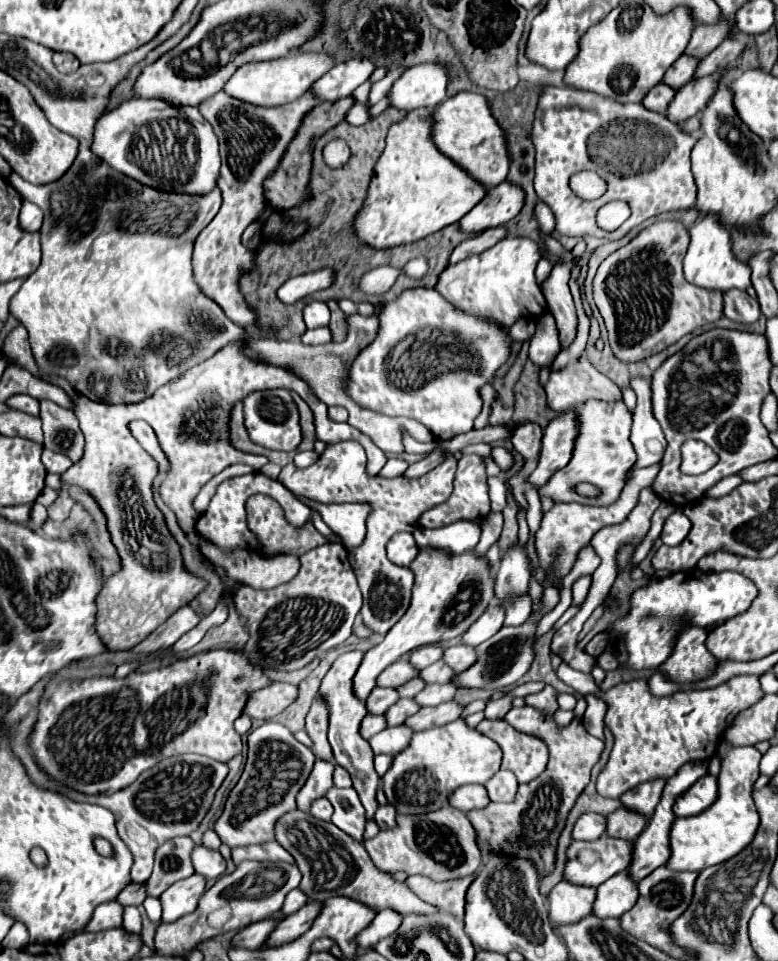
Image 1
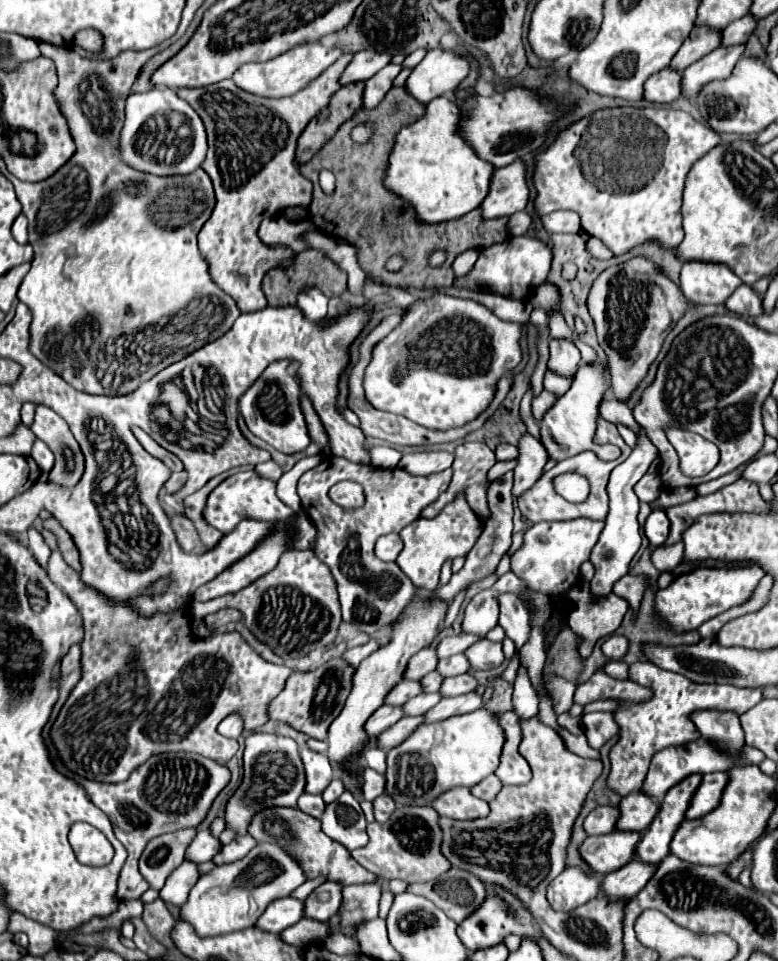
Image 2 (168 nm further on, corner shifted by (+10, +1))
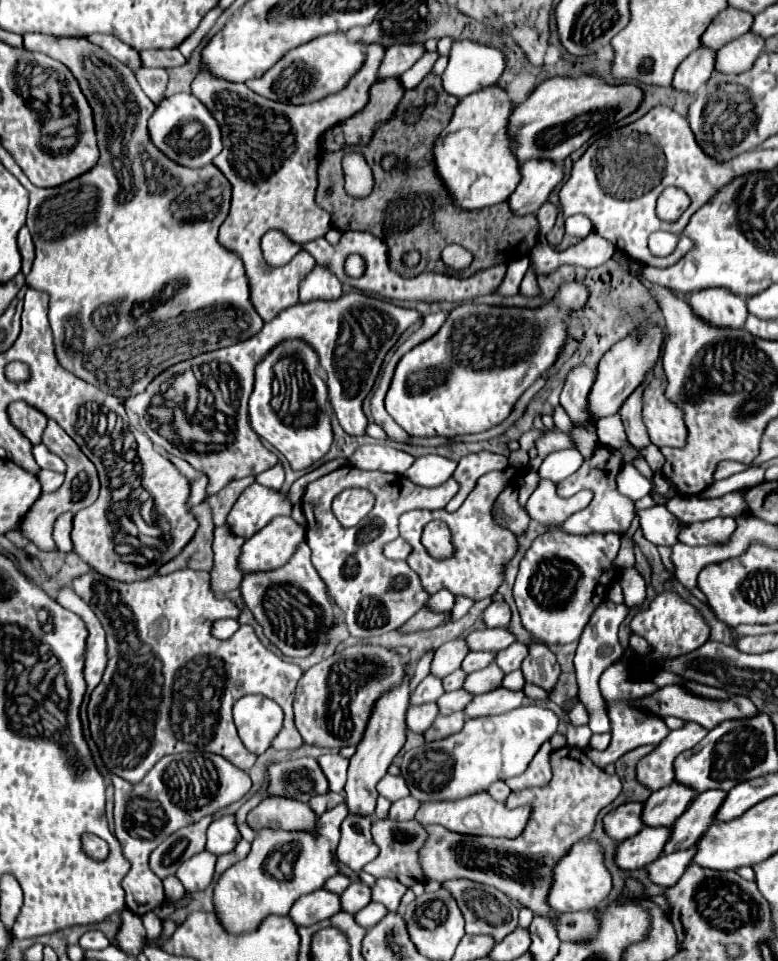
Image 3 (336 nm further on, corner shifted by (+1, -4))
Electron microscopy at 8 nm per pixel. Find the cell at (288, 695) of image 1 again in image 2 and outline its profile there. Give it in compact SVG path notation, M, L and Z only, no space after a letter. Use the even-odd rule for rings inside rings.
M330 659L322 667L314 671L304 671L304 673L292 673L286 679L284 689L268 703L268 713L276 721L286 721L294 729L306 733L308 737L314 739L326 739L326 729L330 721L340 713L348 693L350 693L350 681L352 681L354 669L350 665L344 665L344 661Z

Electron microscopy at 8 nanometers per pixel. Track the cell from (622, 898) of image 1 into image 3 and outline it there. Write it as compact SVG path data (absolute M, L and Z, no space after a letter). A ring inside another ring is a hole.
M693 846L689 850L681 850L681 852L671 852L671 854L659 856L647 868L649 870L649 878L655 884L659 884L659 886L673 886L683 876L687 866L693 862L695 854L697 854L697 846Z

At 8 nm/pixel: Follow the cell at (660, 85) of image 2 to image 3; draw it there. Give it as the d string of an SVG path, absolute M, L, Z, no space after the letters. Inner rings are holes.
M699 46L677 68L675 78L673 78L673 86L677 90L683 90L683 92L695 92L713 74L715 56L717 56L717 52L713 48Z

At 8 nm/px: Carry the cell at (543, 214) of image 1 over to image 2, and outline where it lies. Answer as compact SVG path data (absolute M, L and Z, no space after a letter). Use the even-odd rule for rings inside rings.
M554 211L542 216L542 225L548 233L575 234L580 231L580 217L572 211Z

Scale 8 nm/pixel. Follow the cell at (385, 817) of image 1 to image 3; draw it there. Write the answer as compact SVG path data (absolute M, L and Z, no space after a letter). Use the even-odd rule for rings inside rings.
M407 796L407 798L401 798L391 804L389 818L391 820L413 820L417 810L419 810L419 802L413 796Z

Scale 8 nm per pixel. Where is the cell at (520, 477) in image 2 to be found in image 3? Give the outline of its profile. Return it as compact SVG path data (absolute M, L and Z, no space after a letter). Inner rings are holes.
M541 480L537 490L527 500L527 512L543 528L559 528L565 518L569 518L577 510L583 510L591 502L591 498L593 494L589 490L581 490L567 499L559 498L555 494L553 482Z

